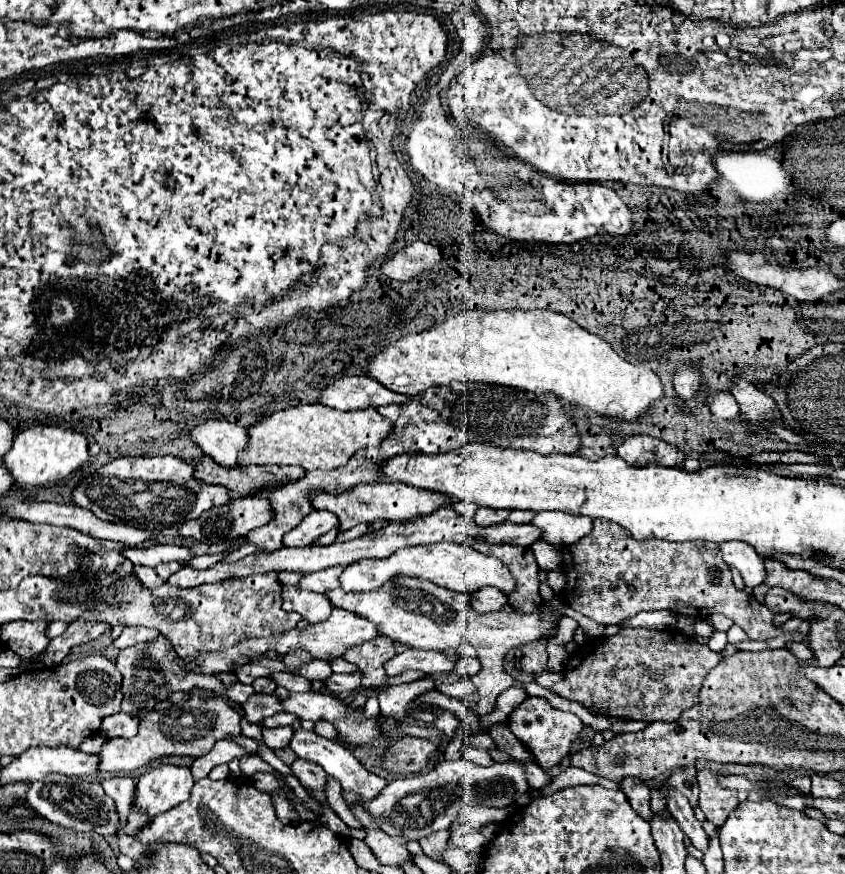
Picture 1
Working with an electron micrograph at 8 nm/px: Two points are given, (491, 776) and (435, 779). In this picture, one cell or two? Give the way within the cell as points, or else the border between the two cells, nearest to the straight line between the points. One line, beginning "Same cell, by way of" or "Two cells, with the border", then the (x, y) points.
Same cell, by way of (449, 767)

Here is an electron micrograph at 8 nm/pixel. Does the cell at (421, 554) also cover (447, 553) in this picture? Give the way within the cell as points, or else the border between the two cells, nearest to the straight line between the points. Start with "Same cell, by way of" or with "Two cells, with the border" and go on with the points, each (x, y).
Same cell, by way of (438, 555)

